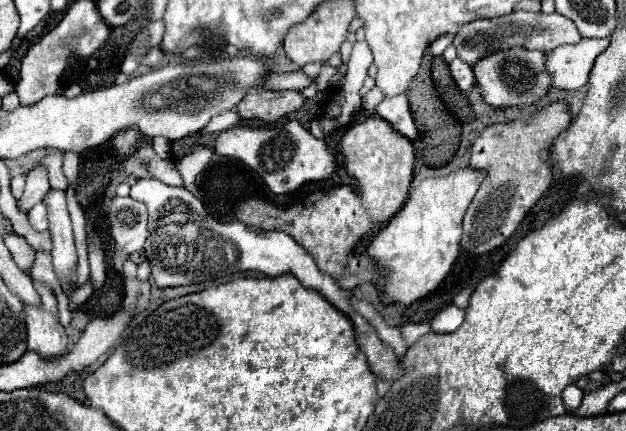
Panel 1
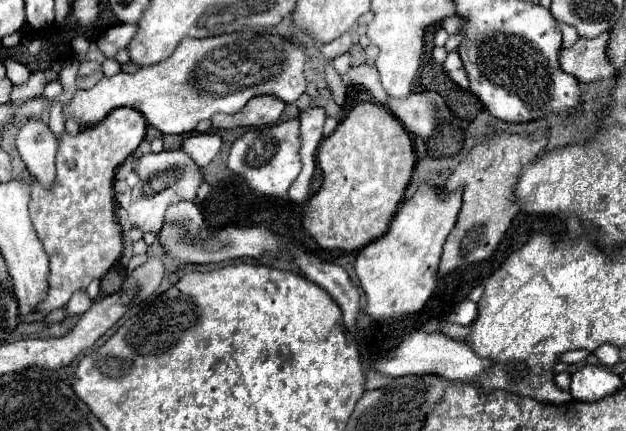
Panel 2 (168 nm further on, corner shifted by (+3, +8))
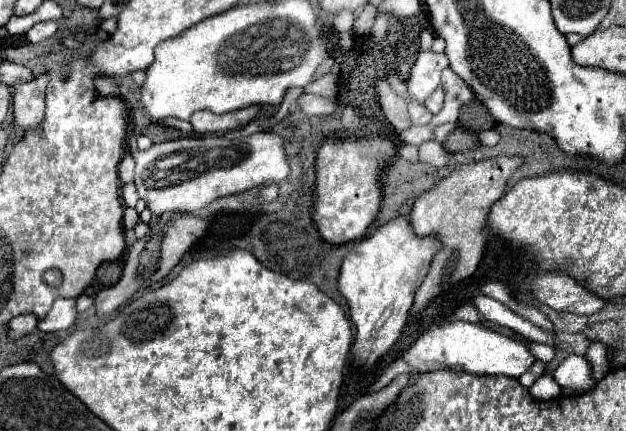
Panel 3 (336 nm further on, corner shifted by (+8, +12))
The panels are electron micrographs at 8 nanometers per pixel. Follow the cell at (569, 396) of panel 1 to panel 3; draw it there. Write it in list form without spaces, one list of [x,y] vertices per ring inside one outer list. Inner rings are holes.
[[[543,374],[529,388],[529,394],[533,394],[535,400],[551,400],[551,398],[557,398],[561,394],[561,388],[551,374]]]

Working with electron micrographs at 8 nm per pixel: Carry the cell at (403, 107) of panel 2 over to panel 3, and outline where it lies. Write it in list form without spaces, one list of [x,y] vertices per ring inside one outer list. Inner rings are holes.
[[[437,86],[437,88],[433,90],[433,94],[431,94],[431,96],[427,98],[427,102],[425,102],[425,106],[429,108],[431,114],[437,114],[437,112],[443,108],[443,98],[445,98],[445,92],[443,92],[441,86]]]

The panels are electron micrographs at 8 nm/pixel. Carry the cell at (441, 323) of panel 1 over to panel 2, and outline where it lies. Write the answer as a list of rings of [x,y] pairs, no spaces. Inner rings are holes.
[[[464,300],[464,302],[460,302],[450,314],[446,314],[446,322],[450,322],[450,324],[462,324],[462,326],[466,326],[470,320],[474,320],[476,318],[476,304],[474,302],[470,302],[470,300]]]

